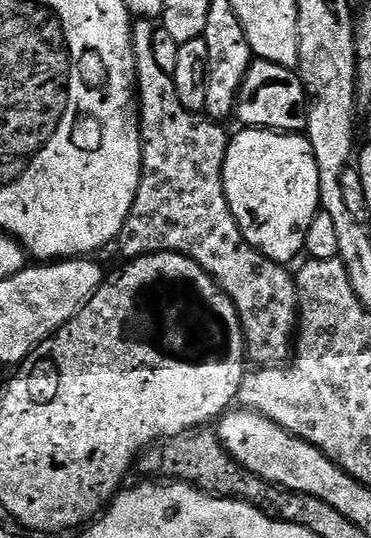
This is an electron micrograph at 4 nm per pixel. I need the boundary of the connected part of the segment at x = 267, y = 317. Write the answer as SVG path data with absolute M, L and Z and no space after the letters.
M147 19L136 20L131 26L143 170L133 207L119 232L117 246L127 259L154 253L180 253L193 259L215 280L215 284L223 288L225 295L229 295L243 328L243 344L248 358L252 362L255 360L254 364L259 367L282 366L292 356L293 338L297 332L299 297L295 294L294 276L290 272L287 274L280 262L270 261L257 252L241 235L237 219L233 219L223 182L229 133L223 130L224 126L220 122L211 120L203 113L191 113L181 107L181 99L177 99L177 87L171 74L161 71L153 56L155 30L156 26Z

